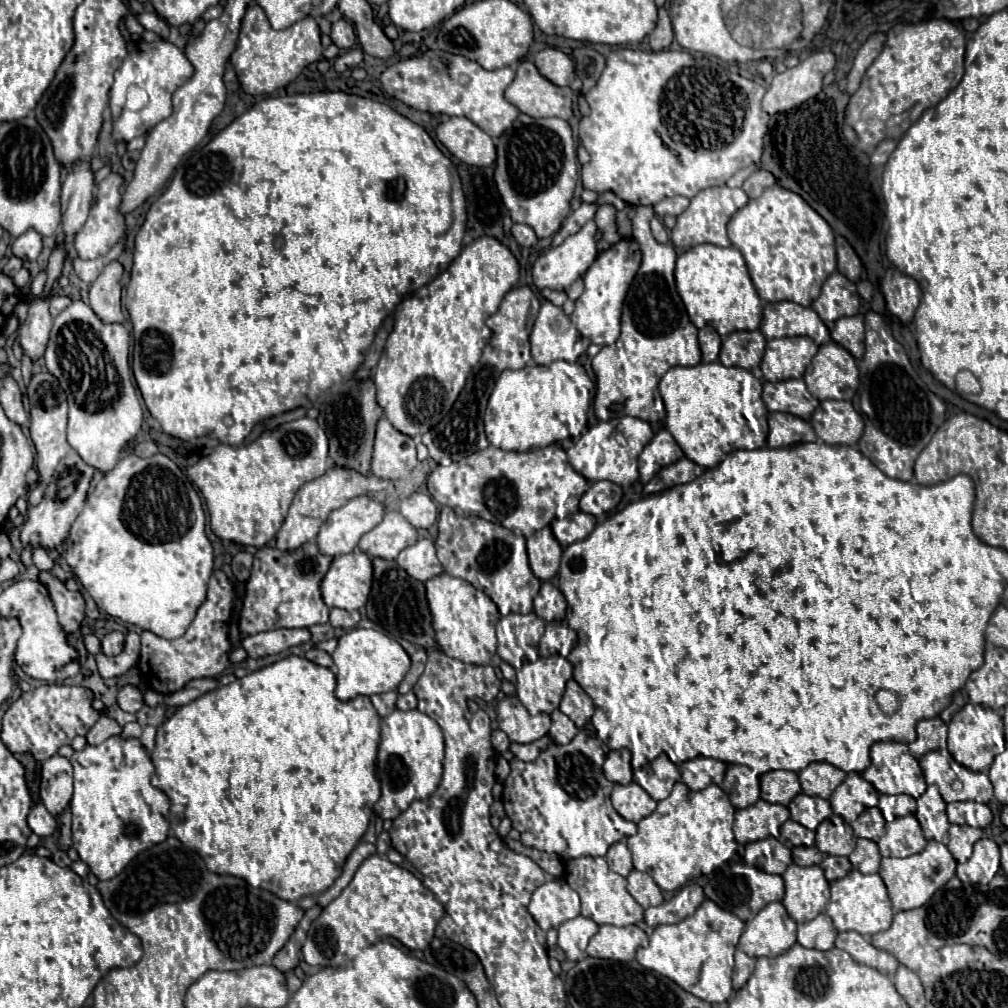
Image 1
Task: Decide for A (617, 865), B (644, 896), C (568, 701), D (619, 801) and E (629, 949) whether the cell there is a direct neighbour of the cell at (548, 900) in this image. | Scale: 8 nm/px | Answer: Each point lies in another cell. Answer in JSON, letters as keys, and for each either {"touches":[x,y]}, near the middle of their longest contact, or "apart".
{"A":"apart","B":"apart","C":"apart","D":"apart","E":"apart"}

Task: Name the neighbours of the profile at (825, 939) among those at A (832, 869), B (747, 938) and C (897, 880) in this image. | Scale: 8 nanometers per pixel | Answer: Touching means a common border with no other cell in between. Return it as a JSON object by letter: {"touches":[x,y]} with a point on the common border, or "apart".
{"A":"apart","B":{"touches":[796,933]},"C":"apart"}

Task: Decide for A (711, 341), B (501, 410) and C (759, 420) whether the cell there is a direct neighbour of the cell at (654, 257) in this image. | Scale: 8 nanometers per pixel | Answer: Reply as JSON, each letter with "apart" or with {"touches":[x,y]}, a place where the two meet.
{"A":{"touches":[698,345]},"B":{"touches":[593,393]},"C":{"touches":[663,375]}}

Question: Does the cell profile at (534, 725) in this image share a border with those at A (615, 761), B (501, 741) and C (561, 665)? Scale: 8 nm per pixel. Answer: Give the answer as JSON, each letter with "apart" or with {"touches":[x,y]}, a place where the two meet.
{"A":"apart","B":{"touches":[505,733]},"C":{"touches":[527,710]}}

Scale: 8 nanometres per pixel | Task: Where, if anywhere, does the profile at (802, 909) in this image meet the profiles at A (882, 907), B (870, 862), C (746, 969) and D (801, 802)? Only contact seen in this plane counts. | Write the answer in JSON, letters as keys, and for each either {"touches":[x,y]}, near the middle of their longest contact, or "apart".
{"A":{"touches":[829,897]},"B":"apart","C":"apart","D":"apart"}

